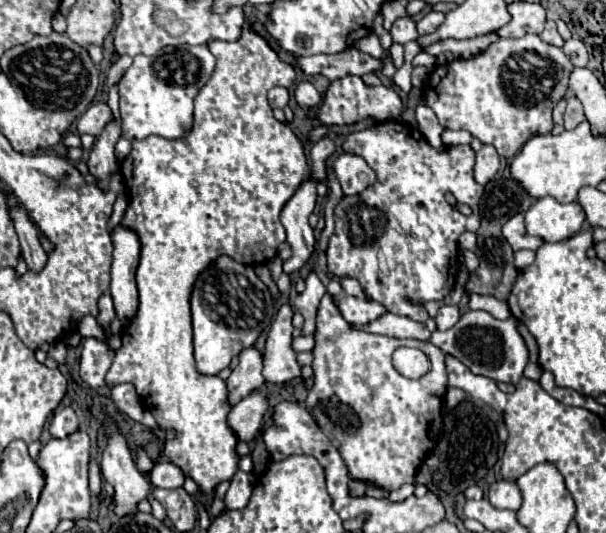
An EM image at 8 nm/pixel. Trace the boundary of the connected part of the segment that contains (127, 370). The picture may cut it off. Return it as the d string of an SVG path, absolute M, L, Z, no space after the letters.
M244 26L242 30L242 36L240 40L236 42L222 42L222 40L212 40L208 42L208 48L210 52L216 56L216 68L214 68L214 74L212 78L208 80L208 84L198 92L198 96L194 98L194 128L188 136L184 136L182 140L162 140L160 136L148 136L144 140L134 140L132 142L132 152L128 154L128 158L122 162L122 176L126 180L126 192L130 196L128 200L128 210L124 214L124 220L122 224L128 226L130 230L134 230L138 236L140 236L140 242L142 242L142 256L140 256L140 268L136 270L136 282L138 282L138 292L140 292L140 306L138 306L138 312L136 316L124 326L124 332L122 332L122 346L114 352L114 362L106 374L106 386L116 386L120 382L130 382L136 386L136 392L140 394L140 398L144 400L146 408L152 412L152 416L156 418L156 424L162 428L162 430L174 430L176 436L174 440L166 440L166 458L170 462L174 462L178 468L182 468L184 476L190 476L202 494L210 494L214 492L214 488L224 482L224 480L232 480L232 476L236 474L238 470L238 462L240 462L240 456L236 454L236 444L238 444L238 438L236 434L232 432L232 428L228 426L228 412L230 412L230 404L228 404L228 390L226 390L226 382L220 378L220 376L202 376L196 366L194 366L194 356L192 356L192 320L190 320L190 292L192 292L192 286L198 278L198 274L208 268L208 264L212 260L216 260L220 254L228 254L232 256L234 260L238 262L244 262L244 264L258 264L260 262L260 242L262 242L262 264L270 262L274 256L276 256L276 246L282 244L286 240L286 232L284 232L284 226L280 224L280 212L284 208L284 204L292 198L292 194L300 188L300 184L304 182L304 178L308 178L308 162L306 162L306 156L304 156L304 148L300 144L300 140L294 136L294 132L284 124L284 122L278 122L274 116L272 116L272 108L266 100L266 92L274 86L284 86L284 88L290 88L294 84L294 68L286 62L282 62L278 58L278 54L268 46L268 42L250 32L248 26Z

